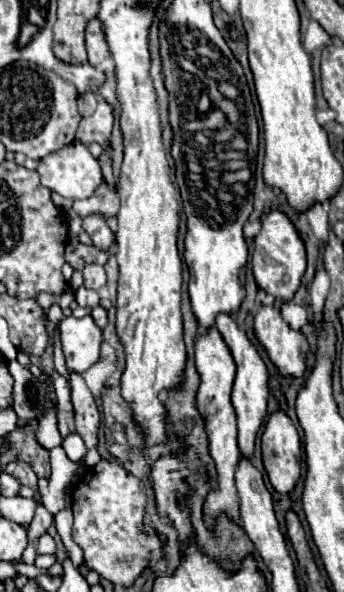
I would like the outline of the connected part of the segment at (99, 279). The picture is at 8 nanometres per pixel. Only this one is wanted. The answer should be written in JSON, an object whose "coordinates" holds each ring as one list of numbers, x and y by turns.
{"coordinates":[[90,263,82,269,84,273,84,287,88,289,100,289,102,285,106,285,106,273,104,267,98,263]]}

